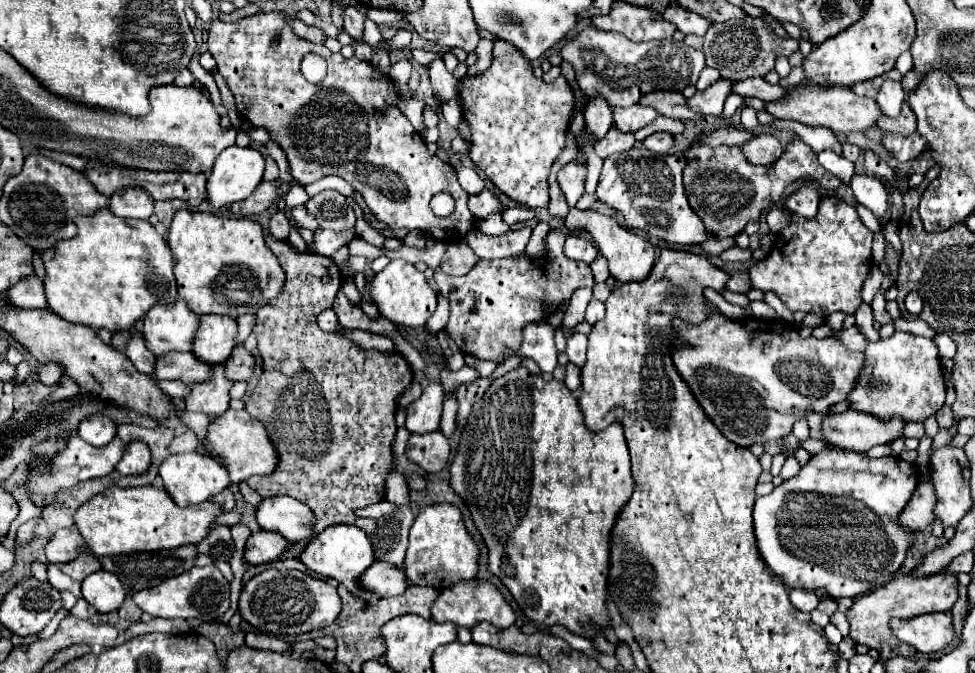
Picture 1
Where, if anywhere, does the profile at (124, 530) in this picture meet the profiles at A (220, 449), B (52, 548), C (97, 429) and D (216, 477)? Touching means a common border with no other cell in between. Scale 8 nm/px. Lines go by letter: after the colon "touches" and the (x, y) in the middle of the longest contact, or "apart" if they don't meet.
A: apart
B: touches (81, 536)
C: apart
D: touches (182, 506)

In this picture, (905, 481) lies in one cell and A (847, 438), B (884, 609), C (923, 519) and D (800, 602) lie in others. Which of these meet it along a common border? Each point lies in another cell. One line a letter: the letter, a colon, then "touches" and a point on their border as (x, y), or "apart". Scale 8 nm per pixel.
A: touches (846, 450)
B: touches (877, 587)
C: touches (903, 508)
D: touches (802, 588)

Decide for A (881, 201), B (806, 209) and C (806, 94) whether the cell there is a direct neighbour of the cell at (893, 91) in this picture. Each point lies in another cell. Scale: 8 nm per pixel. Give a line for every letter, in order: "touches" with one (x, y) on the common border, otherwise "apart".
A: apart
B: apart
C: touches (877, 106)

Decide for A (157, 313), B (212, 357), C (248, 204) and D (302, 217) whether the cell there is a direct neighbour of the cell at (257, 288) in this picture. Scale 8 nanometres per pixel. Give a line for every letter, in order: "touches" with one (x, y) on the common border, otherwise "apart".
A: touches (188, 306)
B: touches (219, 314)
C: touches (239, 217)
D: apart

